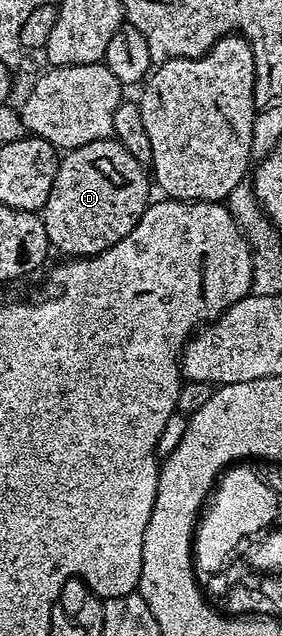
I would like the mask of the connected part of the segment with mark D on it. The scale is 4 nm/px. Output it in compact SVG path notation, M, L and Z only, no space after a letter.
M115 139L106 141L91 141L77 149L69 149L60 158L58 175L54 175L54 187L50 187L50 199L46 199L42 210L48 244L68 259L81 257L93 257L110 247L114 247L142 219L142 215L148 209L150 196L148 197L148 185L150 189L149 170L141 164L126 147L122 147Z

